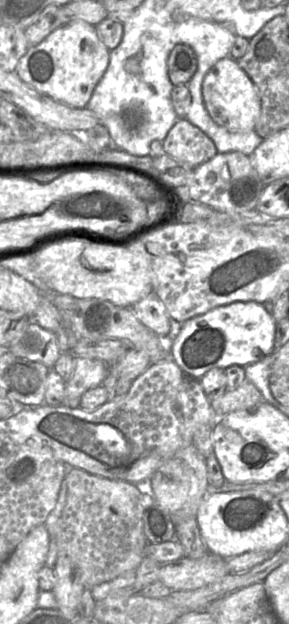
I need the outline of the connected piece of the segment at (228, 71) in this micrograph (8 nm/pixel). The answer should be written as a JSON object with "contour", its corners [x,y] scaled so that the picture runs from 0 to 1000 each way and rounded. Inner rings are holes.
{"contour":[[[789,90],[758,96],[716,115],[699,133],[699,155],[720,183],[758,202],[827,213],[879,208],[900,183],[900,154],[869,127],[806,93]]]}

